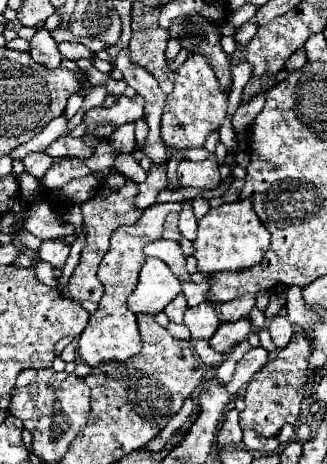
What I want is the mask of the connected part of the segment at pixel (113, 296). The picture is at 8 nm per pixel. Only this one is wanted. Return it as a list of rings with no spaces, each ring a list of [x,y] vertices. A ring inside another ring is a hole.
[[[178,202],[154,204],[144,210],[142,218],[136,224],[114,230],[114,234],[110,238],[110,248],[104,254],[100,268],[98,268],[98,278],[104,284],[106,292],[104,292],[104,298],[98,302],[98,310],[94,314],[90,314],[84,334],[78,338],[78,354],[80,354],[82,362],[86,362],[88,366],[96,366],[98,362],[106,362],[106,360],[122,362],[122,360],[138,354],[140,334],[138,334],[138,326],[136,326],[136,314],[130,312],[126,298],[136,288],[138,272],[146,260],[142,248],[148,242],[162,238],[162,224],[164,224],[164,218],[168,212],[181,212],[182,209],[182,204]]]

